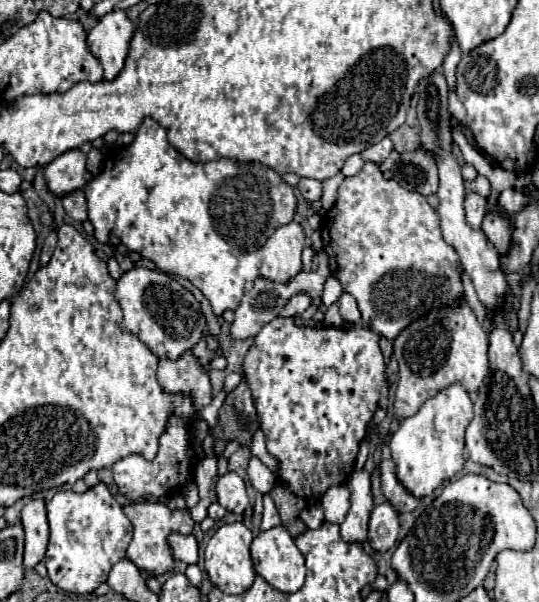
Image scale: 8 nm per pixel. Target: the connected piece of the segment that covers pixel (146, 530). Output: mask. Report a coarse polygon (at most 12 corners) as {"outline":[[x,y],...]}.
{"outline":[[156,501],[124,507],[134,537],[126,557],[148,573],[174,559],[170,531],[190,533],[190,511]]}

